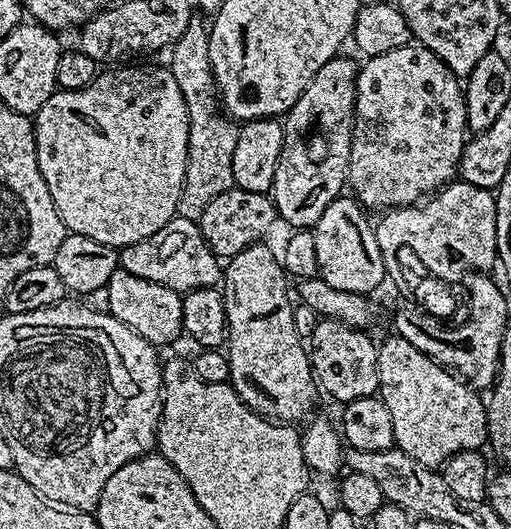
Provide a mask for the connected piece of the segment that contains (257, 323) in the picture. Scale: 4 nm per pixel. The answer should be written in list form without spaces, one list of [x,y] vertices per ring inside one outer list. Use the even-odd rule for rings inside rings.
[[[256,241],[251,247],[246,247],[231,259],[226,260],[225,270],[221,275],[221,290],[225,317],[227,318],[227,337],[225,354],[229,361],[230,385],[235,392],[264,419],[298,424],[298,419],[306,420],[315,407],[317,384],[315,374],[311,371],[311,357],[304,340],[300,339],[297,329],[293,329],[293,295],[287,292],[289,276],[283,270],[278,254],[275,255],[266,247],[266,242]]]

